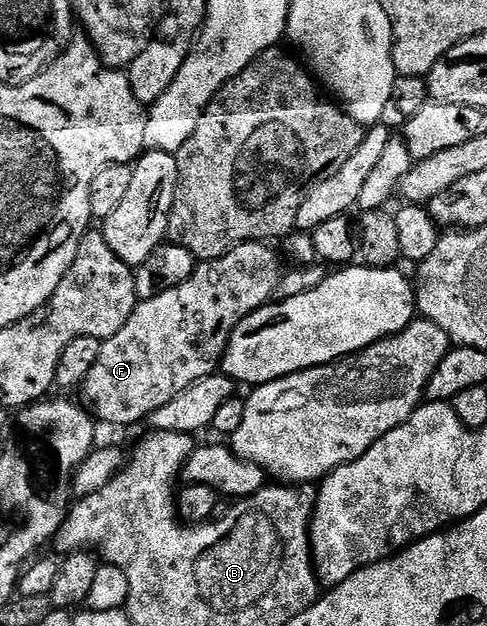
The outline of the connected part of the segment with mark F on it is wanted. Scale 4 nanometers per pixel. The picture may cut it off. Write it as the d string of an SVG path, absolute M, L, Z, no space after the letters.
M265 242L240 243L227 255L199 262L184 285L176 285L176 289L168 289L168 293L160 293L160 297L141 300L132 317L124 321L124 329L103 342L96 365L92 365L88 377L82 382L81 402L91 416L118 427L130 427L141 419L142 422L149 420L160 405L168 405L168 401L184 393L184 389L196 381L215 374L221 368L236 325L275 298L284 267L278 264L278 255L270 247L273 246Z

